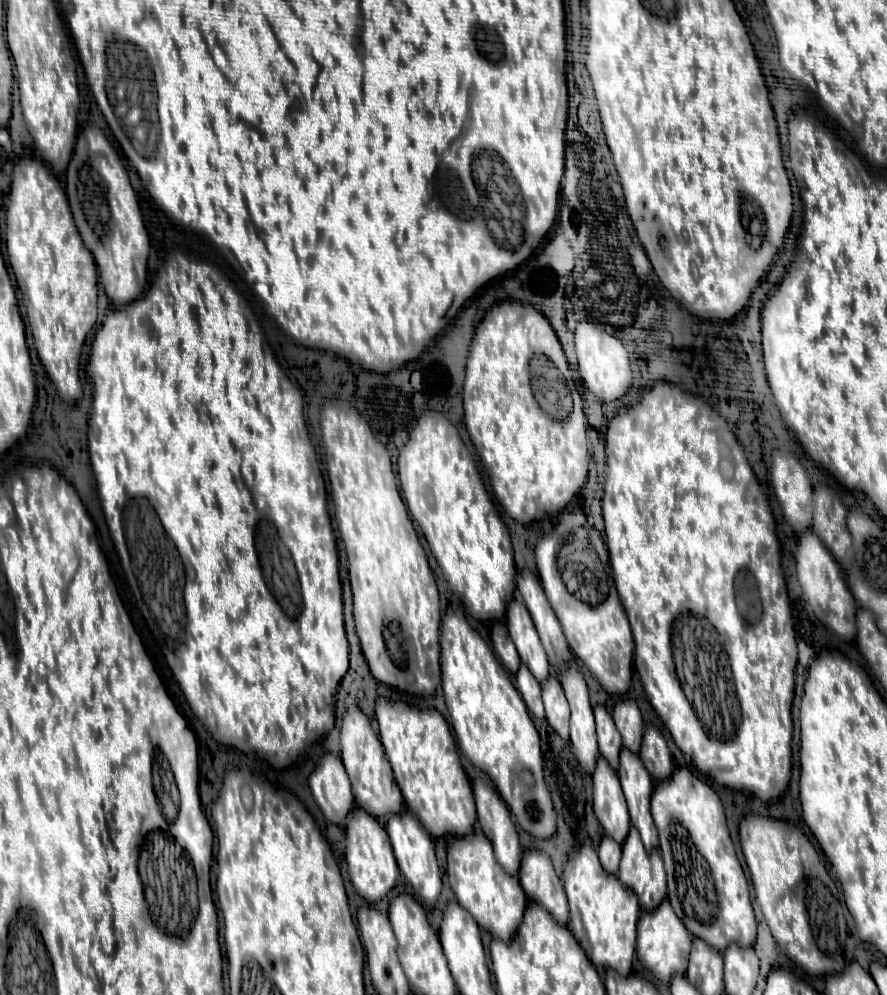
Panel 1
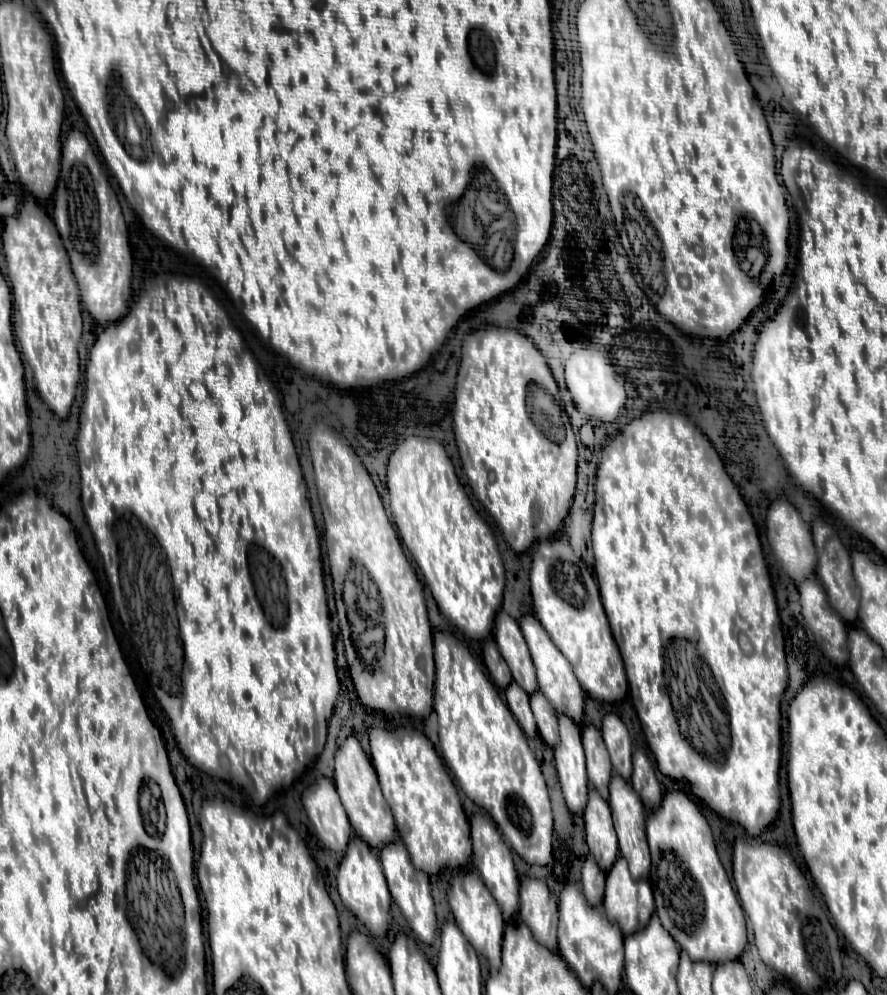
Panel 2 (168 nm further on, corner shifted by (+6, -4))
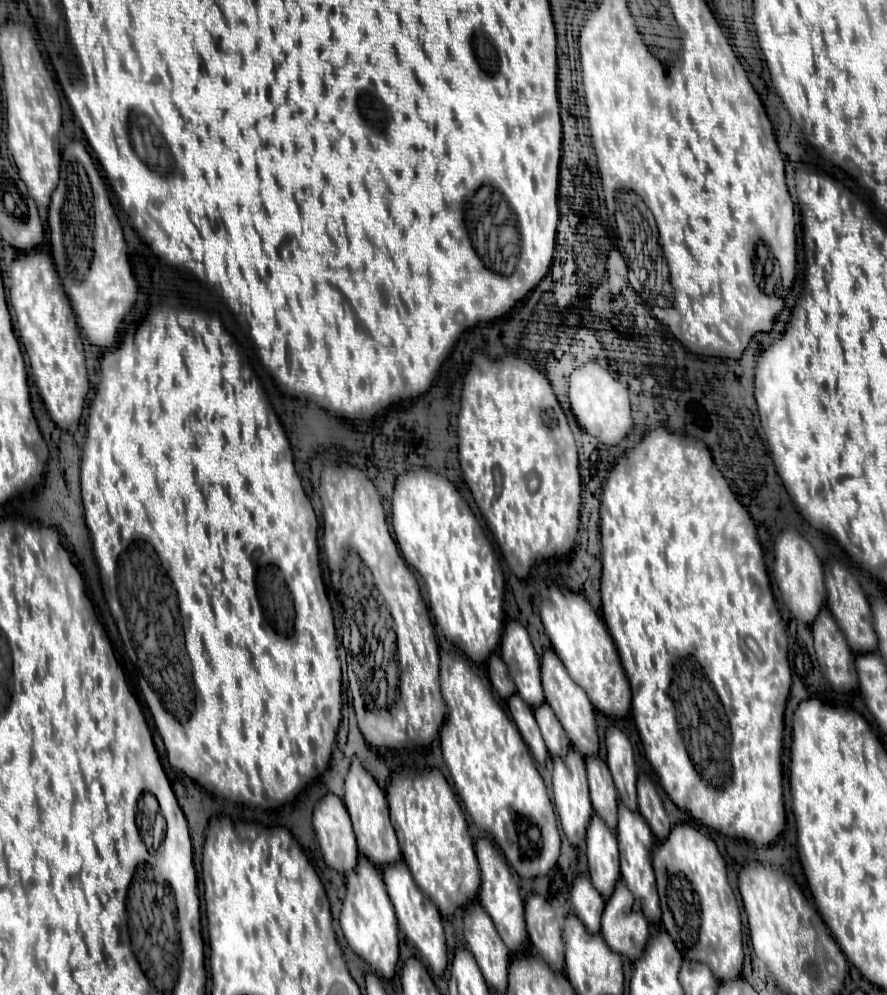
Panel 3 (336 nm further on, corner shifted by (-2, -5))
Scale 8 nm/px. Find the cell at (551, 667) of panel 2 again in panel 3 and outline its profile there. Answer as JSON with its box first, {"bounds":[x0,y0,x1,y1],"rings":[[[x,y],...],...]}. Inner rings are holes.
{"bounds":[542,647,598,755],"rings":[[[546,647],[542,651],[542,687],[544,687],[544,695],[546,695],[546,703],[554,709],[556,717],[560,719],[570,743],[582,753],[582,755],[596,755],[598,753],[598,735],[596,735],[596,723],[594,723],[594,705],[590,703],[588,695],[584,693],[584,689],[580,689],[580,685],[574,683],[574,679],[568,675],[564,663],[560,661],[560,657],[556,655],[556,651],[552,651],[550,647]]]}

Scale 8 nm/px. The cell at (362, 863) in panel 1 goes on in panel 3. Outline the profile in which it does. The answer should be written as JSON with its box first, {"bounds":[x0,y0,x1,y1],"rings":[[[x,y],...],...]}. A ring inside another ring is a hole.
{"bounds":[340,855,398,979],"rings":[[[364,855],[358,857],[354,871],[346,875],[346,897],[340,913],[340,927],[354,953],[370,963],[384,979],[392,979],[398,963],[398,921],[388,891],[384,889],[380,869]]]}

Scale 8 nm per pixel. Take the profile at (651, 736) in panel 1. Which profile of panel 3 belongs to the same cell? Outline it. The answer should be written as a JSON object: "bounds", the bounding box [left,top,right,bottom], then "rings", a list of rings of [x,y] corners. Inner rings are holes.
{"bounds":[638,775,670,841],"rings":[[[640,775],[638,779],[638,809],[642,817],[648,821],[648,825],[652,827],[652,833],[656,835],[658,841],[668,837],[670,819],[664,811],[664,803],[658,795],[656,785],[648,775]]]}

